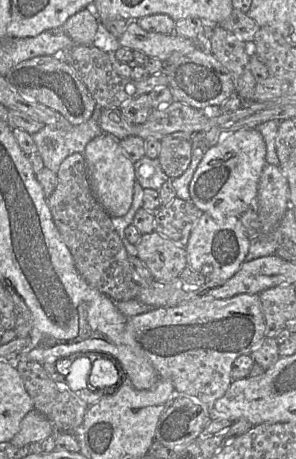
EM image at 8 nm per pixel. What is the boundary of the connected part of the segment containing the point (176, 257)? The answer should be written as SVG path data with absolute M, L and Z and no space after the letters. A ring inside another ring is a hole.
M155 231L143 234L136 247L137 257L145 263L155 281L170 282L187 266L185 248Z

